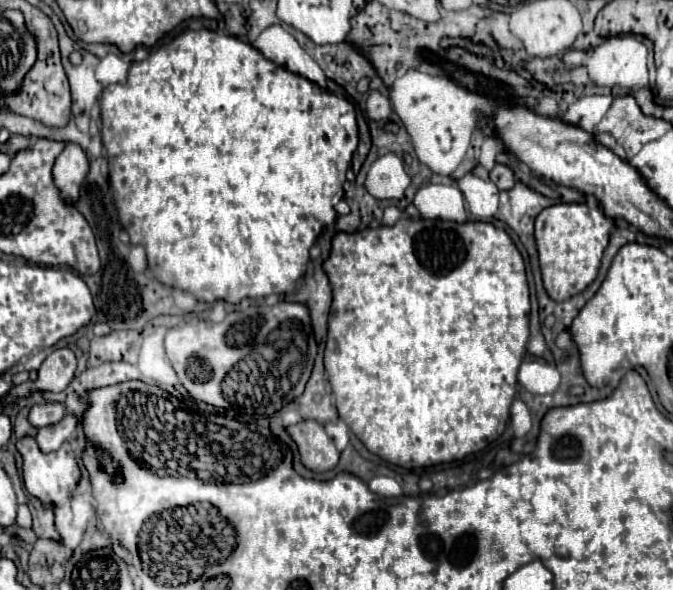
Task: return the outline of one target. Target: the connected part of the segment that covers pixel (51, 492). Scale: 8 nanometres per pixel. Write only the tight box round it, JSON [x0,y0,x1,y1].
[17,436,83,548]

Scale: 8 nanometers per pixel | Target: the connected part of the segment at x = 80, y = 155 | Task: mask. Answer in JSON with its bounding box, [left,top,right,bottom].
[53,144,89,202]

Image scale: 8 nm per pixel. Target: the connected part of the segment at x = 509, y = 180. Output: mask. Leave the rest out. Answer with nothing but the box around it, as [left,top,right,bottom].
[489,164,515,190]

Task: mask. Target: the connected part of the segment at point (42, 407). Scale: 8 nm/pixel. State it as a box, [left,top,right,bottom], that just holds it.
[29,402,65,428]

